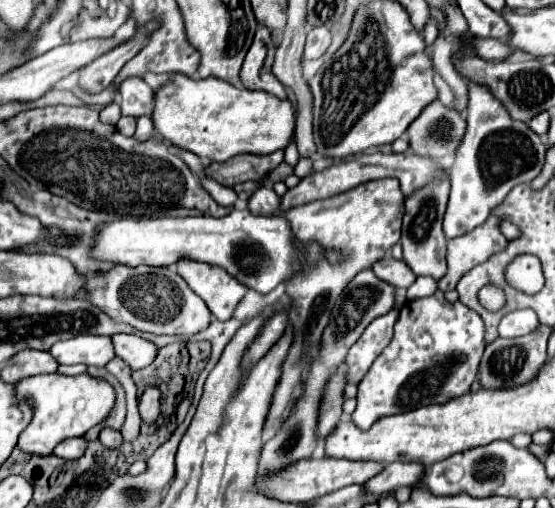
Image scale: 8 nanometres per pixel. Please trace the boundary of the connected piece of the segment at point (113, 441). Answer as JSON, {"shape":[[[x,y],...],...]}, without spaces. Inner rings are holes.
{"shape":[[[105,427],[105,429],[101,431],[99,439],[101,439],[101,441],[103,441],[103,445],[107,445],[107,447],[117,447],[117,445],[123,441],[121,433],[119,433],[119,431],[115,431],[115,429],[111,429],[111,427]]]}

